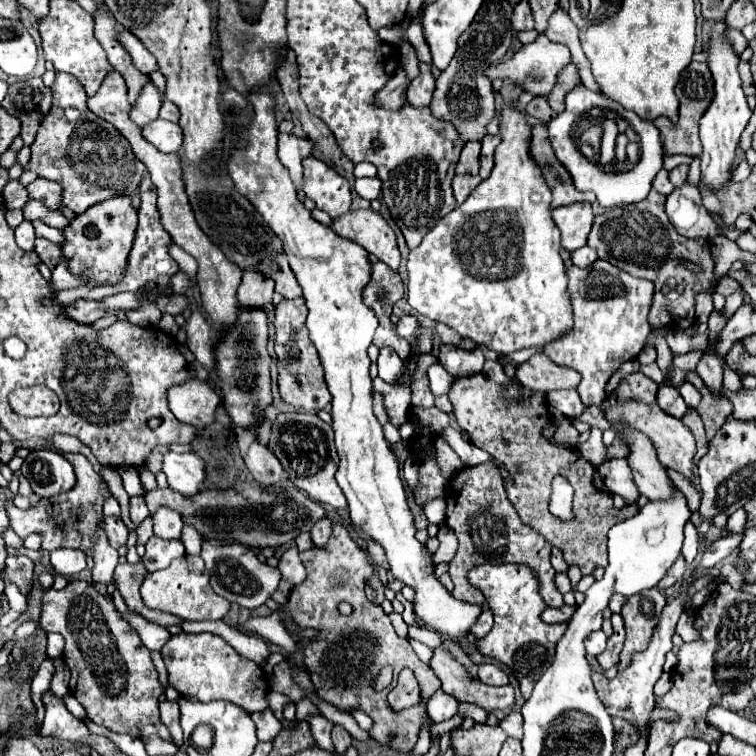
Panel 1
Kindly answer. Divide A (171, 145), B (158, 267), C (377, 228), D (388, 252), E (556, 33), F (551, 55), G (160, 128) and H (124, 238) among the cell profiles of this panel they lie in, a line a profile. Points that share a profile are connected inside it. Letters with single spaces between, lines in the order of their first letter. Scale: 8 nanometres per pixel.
A G
B
C D
E
F
H

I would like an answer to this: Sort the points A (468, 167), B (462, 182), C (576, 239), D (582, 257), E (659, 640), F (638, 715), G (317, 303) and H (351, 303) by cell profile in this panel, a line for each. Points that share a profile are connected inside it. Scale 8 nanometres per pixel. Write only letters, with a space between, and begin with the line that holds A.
A
B
C
D
E F
G H

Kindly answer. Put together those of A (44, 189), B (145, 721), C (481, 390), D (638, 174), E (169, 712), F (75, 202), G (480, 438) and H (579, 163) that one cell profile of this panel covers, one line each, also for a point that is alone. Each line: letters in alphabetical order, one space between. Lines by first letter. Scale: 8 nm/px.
A
B
C G
D H
E
F

